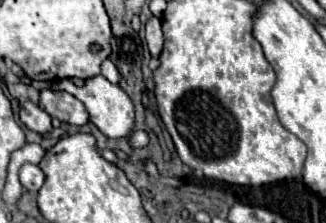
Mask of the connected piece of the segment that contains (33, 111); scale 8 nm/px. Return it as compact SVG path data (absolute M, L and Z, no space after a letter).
M22 102L20 104L20 120L36 134L48 134L52 132L52 122L50 122L50 116L38 108L36 104L32 102Z

